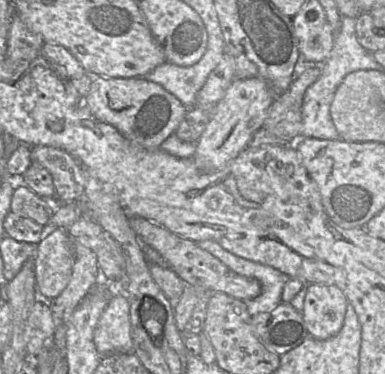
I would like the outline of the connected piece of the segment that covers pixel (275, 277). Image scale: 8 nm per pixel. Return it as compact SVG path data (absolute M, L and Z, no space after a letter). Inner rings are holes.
M213 240L197 242L197 245L218 258L235 273L254 278L260 282L259 296L244 300L251 316L270 312L281 303L281 293L290 277L281 271L258 262L239 257L220 246Z

